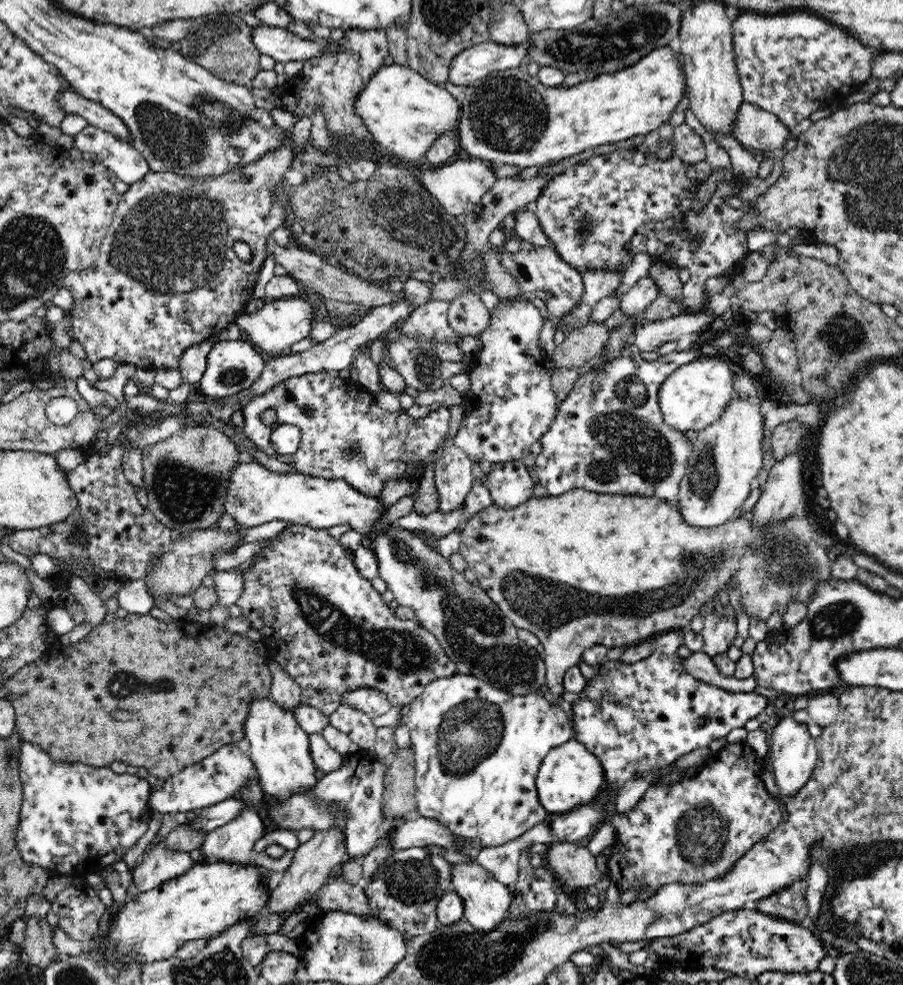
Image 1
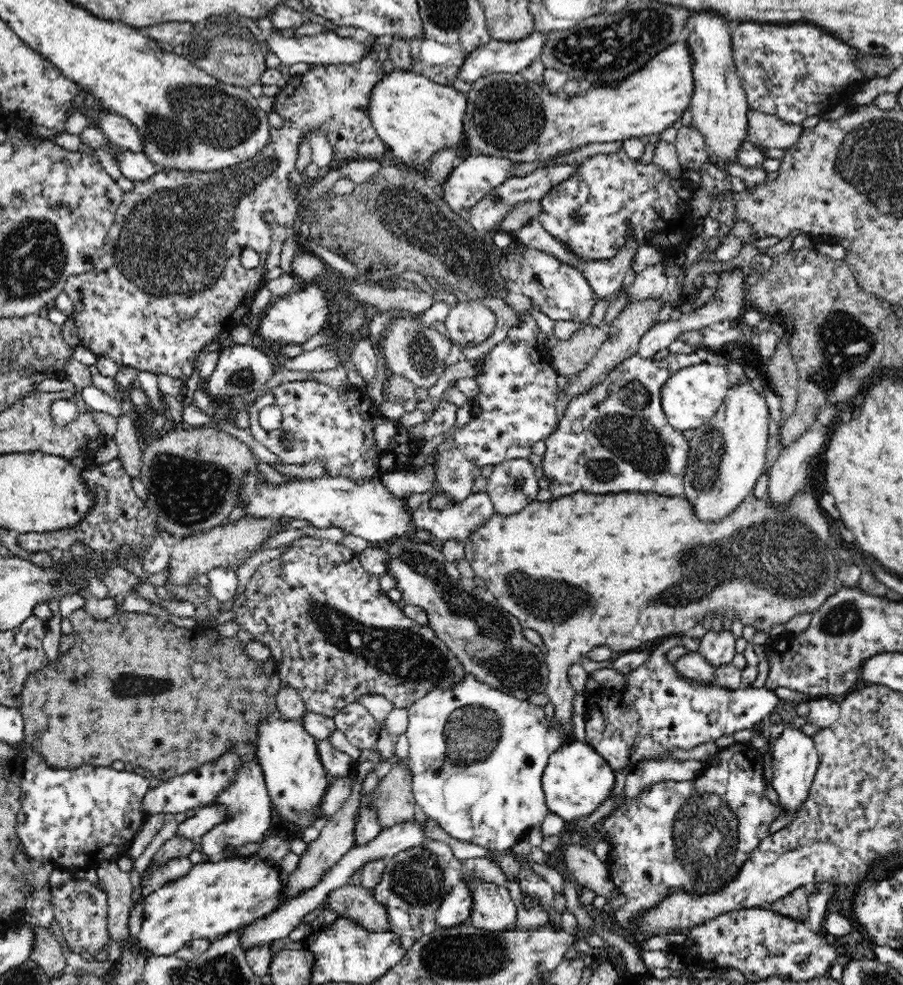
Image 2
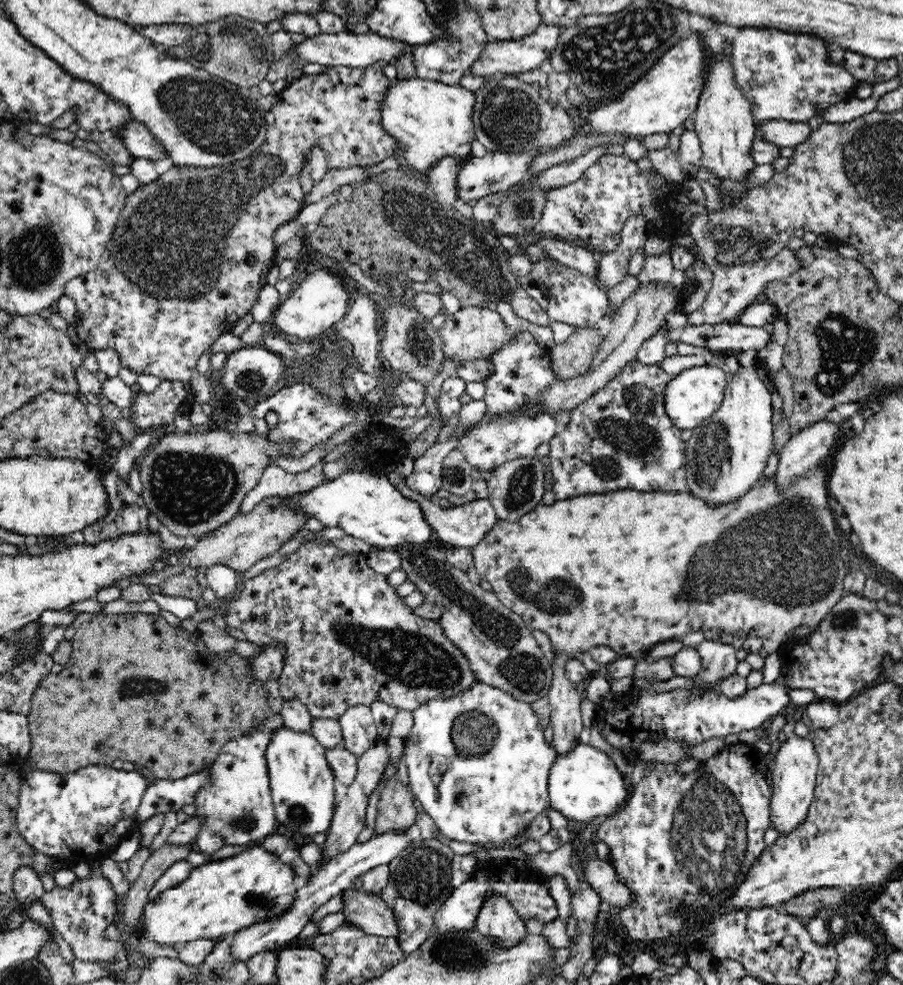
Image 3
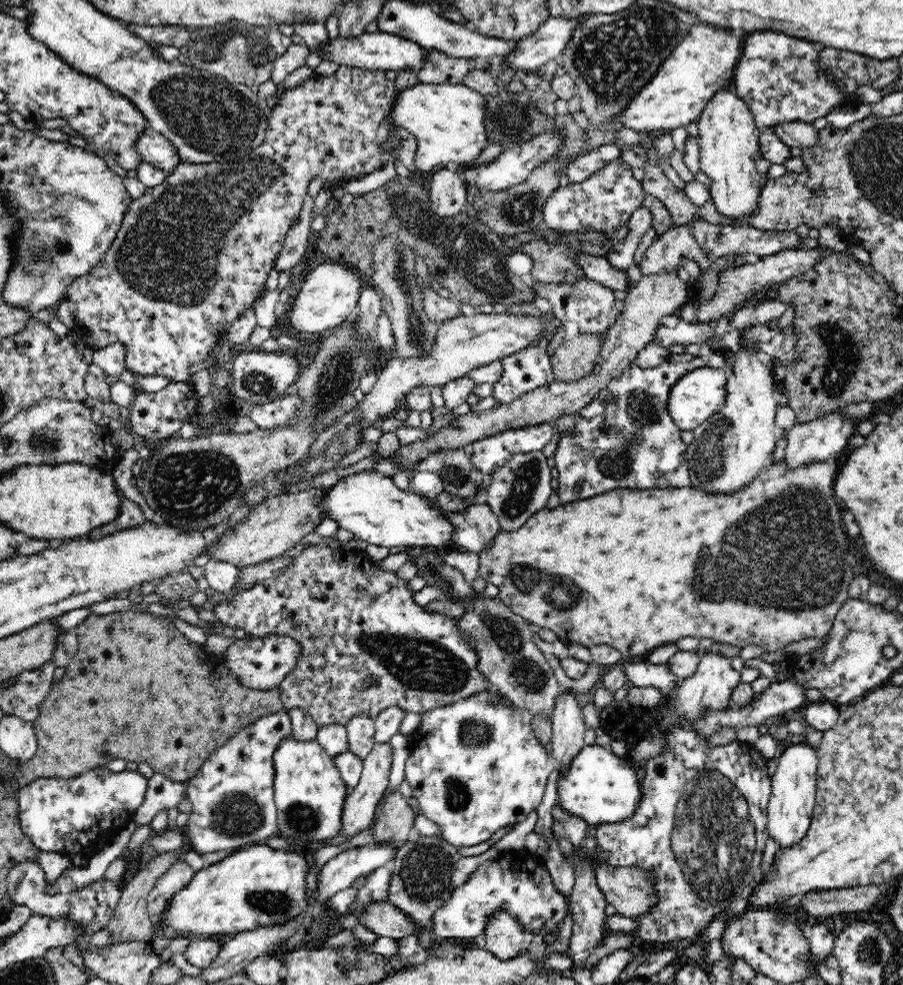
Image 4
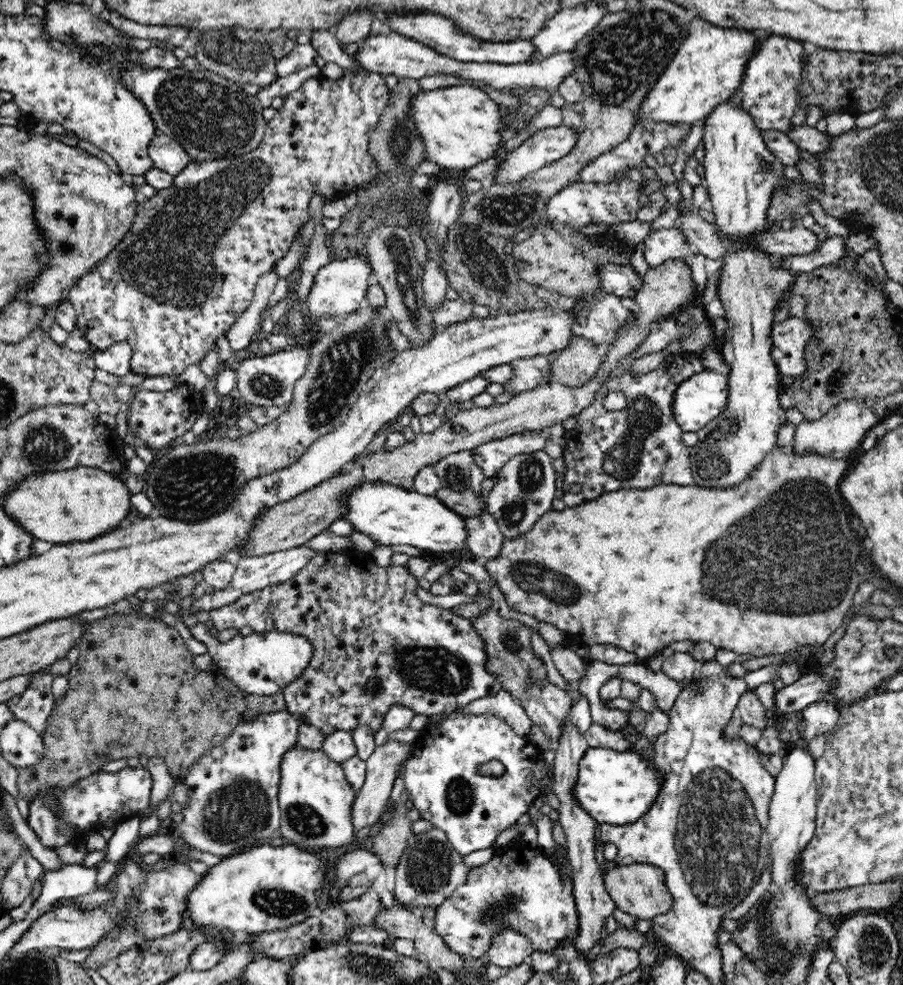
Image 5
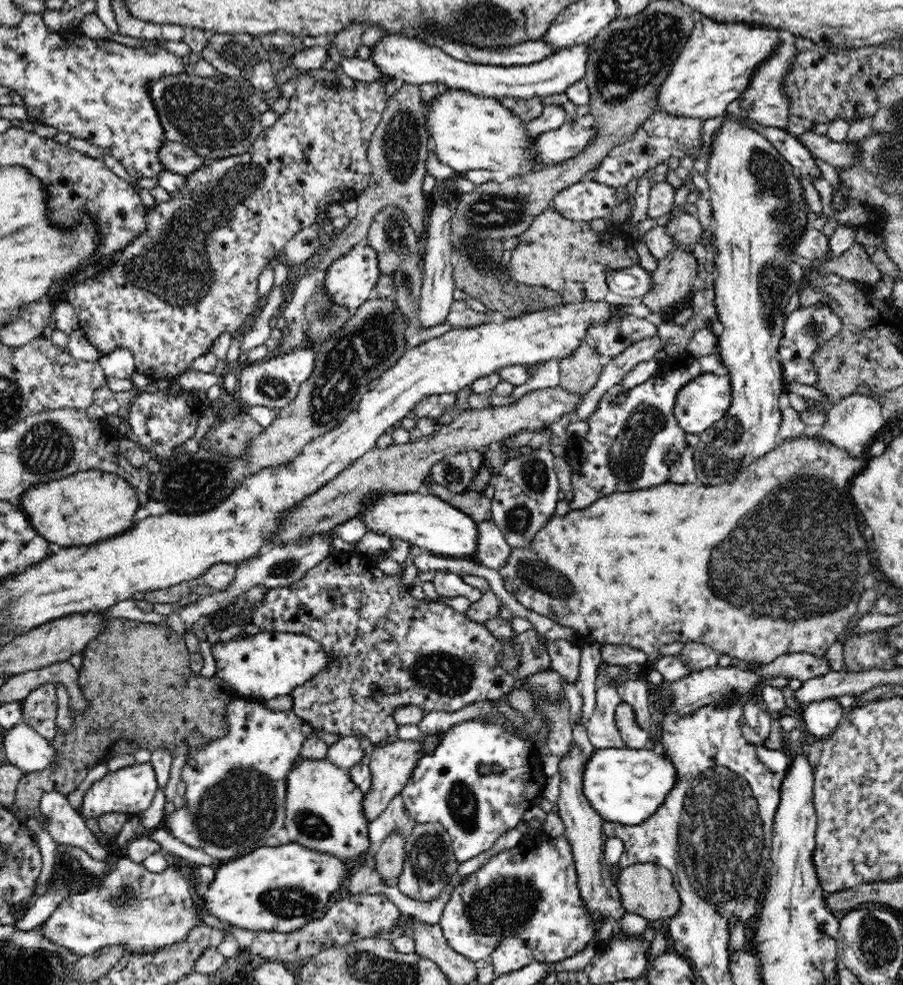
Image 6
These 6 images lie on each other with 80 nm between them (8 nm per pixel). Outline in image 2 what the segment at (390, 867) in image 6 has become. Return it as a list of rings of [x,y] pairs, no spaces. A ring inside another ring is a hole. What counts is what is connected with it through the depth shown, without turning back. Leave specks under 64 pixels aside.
[[[393,759],[393,767],[379,784],[379,798],[375,801],[378,821],[383,829],[412,822],[416,810],[411,771],[406,763],[398,764]]]

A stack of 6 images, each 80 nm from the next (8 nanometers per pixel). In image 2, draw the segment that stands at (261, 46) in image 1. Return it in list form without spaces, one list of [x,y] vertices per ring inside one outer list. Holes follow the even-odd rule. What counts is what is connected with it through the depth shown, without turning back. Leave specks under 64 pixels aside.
[[[273,30],[266,37],[266,46],[280,58],[281,64],[288,67],[292,64],[298,64],[298,62],[306,62],[306,64],[310,65],[321,64],[322,66],[327,64],[341,65],[361,62],[366,55],[373,51],[373,44],[377,43],[375,38],[376,36],[371,35],[363,43],[360,43],[353,37],[340,37],[334,31],[323,31],[313,36],[286,38],[280,31]]]

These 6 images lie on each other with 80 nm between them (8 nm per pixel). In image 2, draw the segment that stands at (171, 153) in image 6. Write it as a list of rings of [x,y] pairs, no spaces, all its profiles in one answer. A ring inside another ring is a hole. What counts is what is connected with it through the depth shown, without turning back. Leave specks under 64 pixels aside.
[[[102,111],[97,115],[97,126],[109,138],[110,142],[127,151],[143,153],[145,140],[142,140],[141,132],[129,120],[123,116]]]

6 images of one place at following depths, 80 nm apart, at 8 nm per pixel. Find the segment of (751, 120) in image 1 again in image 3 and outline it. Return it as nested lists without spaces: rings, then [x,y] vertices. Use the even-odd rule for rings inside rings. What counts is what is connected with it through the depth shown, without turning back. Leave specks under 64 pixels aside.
[[[773,120],[757,125],[756,136],[761,136],[766,142],[775,144],[778,148],[794,148],[809,139],[811,129],[808,123]]]

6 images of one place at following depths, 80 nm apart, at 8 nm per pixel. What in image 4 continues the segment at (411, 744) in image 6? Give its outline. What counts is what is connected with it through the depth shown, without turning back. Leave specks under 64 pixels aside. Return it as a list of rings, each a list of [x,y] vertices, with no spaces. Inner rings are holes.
[[[389,742],[376,743],[374,748],[368,753],[366,758],[362,759],[364,766],[360,776],[358,786],[349,792],[348,798],[342,810],[342,836],[352,839],[359,835],[363,830],[373,826],[374,813],[379,810],[384,796],[390,790],[392,780],[390,780],[390,772],[394,762],[394,754],[392,744]]]

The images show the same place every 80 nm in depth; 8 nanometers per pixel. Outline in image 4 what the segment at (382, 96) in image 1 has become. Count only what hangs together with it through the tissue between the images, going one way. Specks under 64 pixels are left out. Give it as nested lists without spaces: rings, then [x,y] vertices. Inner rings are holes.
[[[419,83],[397,94],[389,116],[397,128],[405,128],[409,134],[414,134],[417,144],[414,164],[421,173],[436,170],[434,166],[448,166],[450,162],[461,166],[476,160],[480,150],[490,144],[485,128],[488,110],[485,97],[463,83]]]

